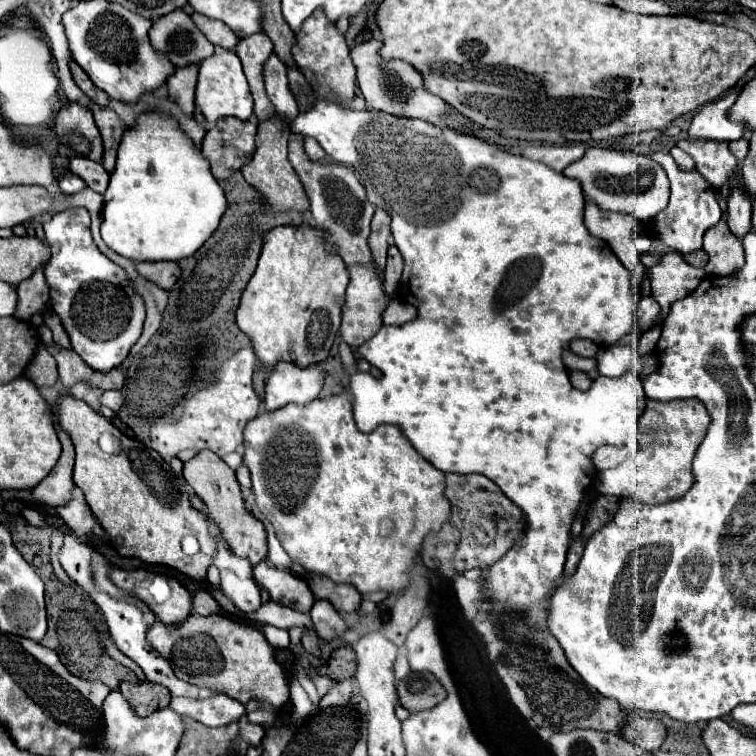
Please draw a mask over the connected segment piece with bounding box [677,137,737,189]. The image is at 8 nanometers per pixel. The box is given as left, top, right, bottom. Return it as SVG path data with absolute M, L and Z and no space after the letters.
M681 139L677 147L689 153L695 163L697 171L715 185L715 189L725 183L729 173L737 167L737 157L729 151L729 141L713 141L713 139Z

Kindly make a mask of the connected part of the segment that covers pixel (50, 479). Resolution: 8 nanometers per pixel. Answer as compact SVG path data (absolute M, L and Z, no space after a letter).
M55 419L55 429L59 435L59 441L63 445L63 453L57 461L57 465L53 467L53 471L35 487L33 495L37 497L37 501L55 507L65 503L71 495L73 495L73 461L75 461L75 451L73 451L73 443L69 439L69 435L61 429L59 421Z

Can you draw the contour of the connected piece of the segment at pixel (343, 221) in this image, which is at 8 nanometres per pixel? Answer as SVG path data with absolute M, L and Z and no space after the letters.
M303 135L289 137L289 161L293 163L293 169L297 171L309 195L315 225L329 231L329 237L327 237L329 247L337 249L337 253L347 265L367 265L371 261L371 253L367 245L369 223L371 223L375 205L367 201L367 193L361 181L355 177L353 171L349 171L343 165L335 165L335 163L323 165L323 163L311 161L303 151Z

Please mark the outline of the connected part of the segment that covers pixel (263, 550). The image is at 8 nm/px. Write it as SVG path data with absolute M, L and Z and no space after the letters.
M201 451L185 463L183 477L195 489L195 493L203 499L203 503L209 507L211 521L219 525L233 553L247 559L253 567L259 561L263 561L267 557L267 533L265 533L263 523L245 509L245 501L243 501L239 483L235 479L235 471L213 451Z

